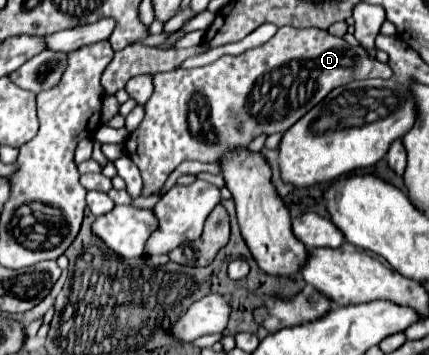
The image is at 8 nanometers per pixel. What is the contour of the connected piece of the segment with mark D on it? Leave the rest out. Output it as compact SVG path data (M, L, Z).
M280 28L274 38L266 44L252 48L240 56L222 56L220 60L194 68L194 70L170 70L152 74L154 94L144 106L144 120L140 126L126 138L124 150L138 166L144 190L142 196L158 192L174 168L184 160L198 162L216 162L226 150L248 146L258 134L284 132L294 126L308 110L312 110L330 90L344 86L352 80L364 78L390 78L392 70L388 64L368 58L362 46L350 46L344 38L336 38L326 30L306 28Z

